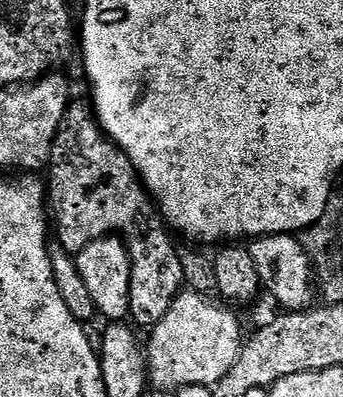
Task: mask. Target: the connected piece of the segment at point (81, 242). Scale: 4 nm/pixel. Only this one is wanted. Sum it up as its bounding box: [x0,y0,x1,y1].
[48,101,184,328]

